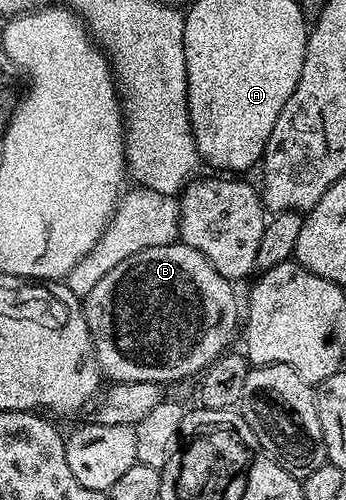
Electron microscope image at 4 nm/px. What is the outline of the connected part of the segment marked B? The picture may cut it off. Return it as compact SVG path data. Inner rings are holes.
M175 241L134 253L115 265L83 296L82 310L92 334L96 364L109 380L118 383L146 381L169 385L175 379L195 376L225 354L232 334L237 334L242 307L236 304L233 280L222 277L198 249Z

